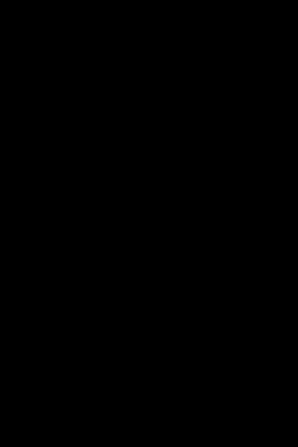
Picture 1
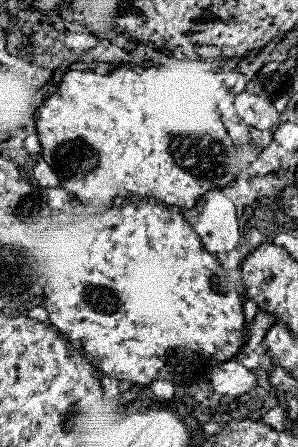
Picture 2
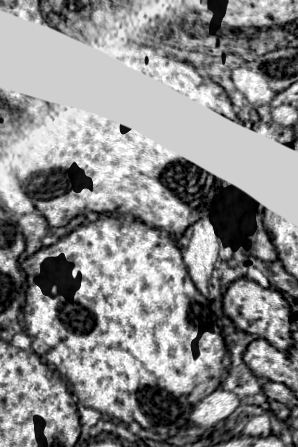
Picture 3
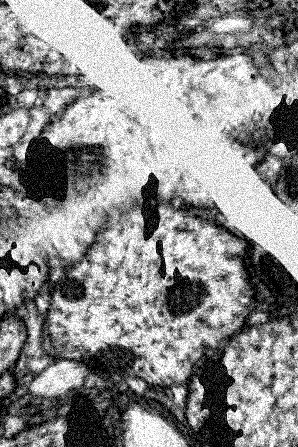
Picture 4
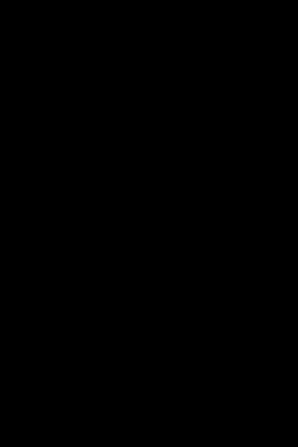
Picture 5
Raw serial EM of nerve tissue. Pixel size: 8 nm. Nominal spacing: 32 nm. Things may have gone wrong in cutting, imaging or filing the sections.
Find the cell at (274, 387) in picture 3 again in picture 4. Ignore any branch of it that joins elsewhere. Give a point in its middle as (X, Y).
(1, 389)

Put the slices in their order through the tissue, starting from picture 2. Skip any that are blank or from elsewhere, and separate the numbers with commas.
2, 4, 3

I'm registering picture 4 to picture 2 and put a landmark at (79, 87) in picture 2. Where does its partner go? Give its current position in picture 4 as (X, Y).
(233, 73)

